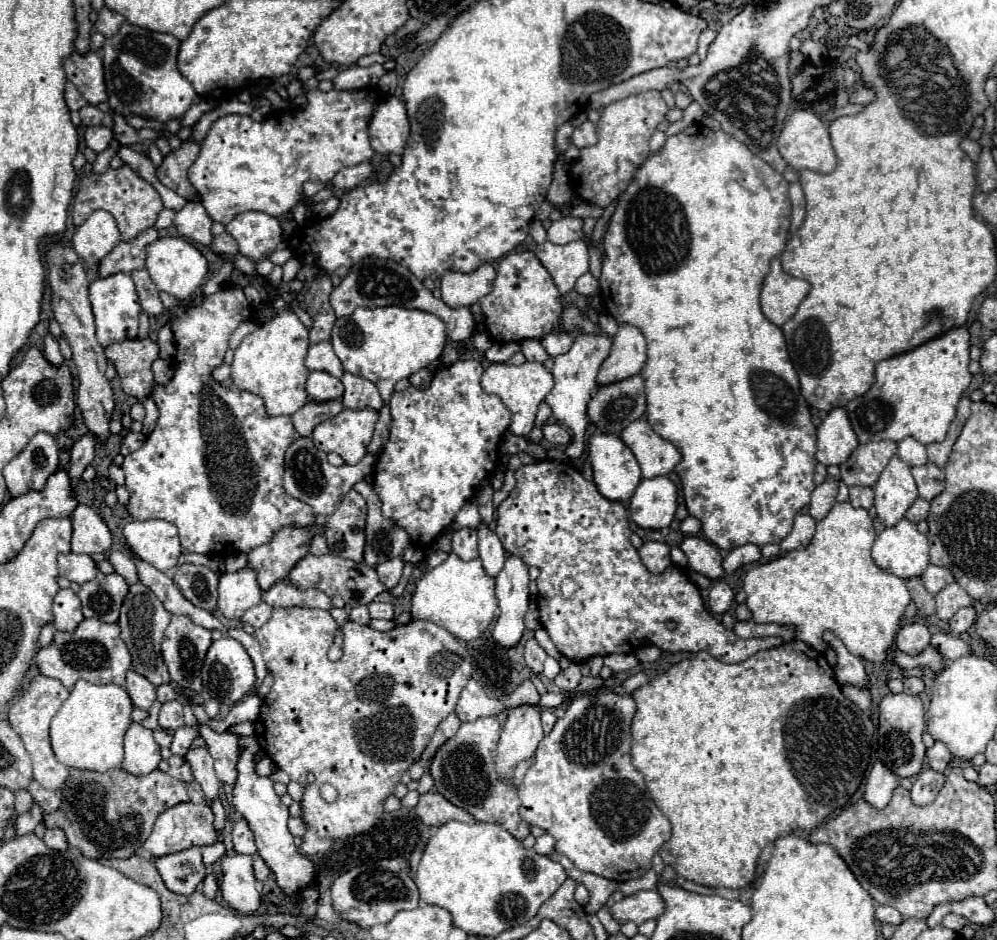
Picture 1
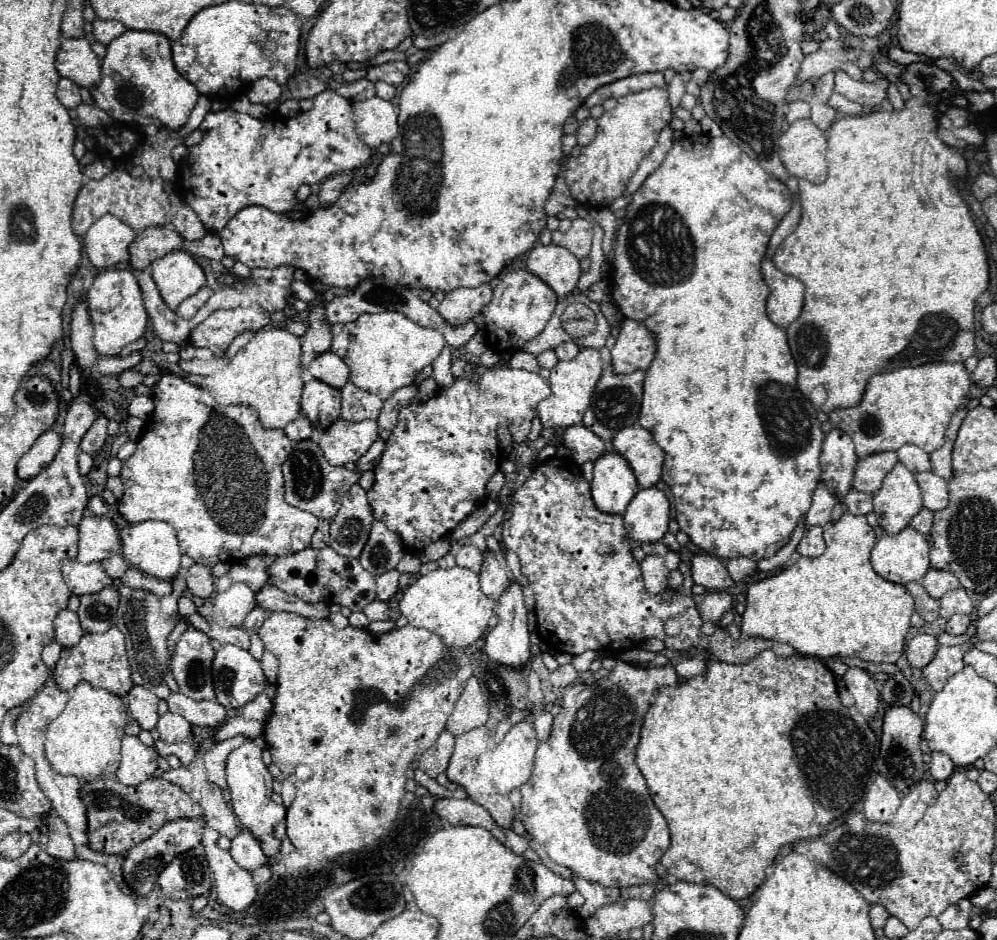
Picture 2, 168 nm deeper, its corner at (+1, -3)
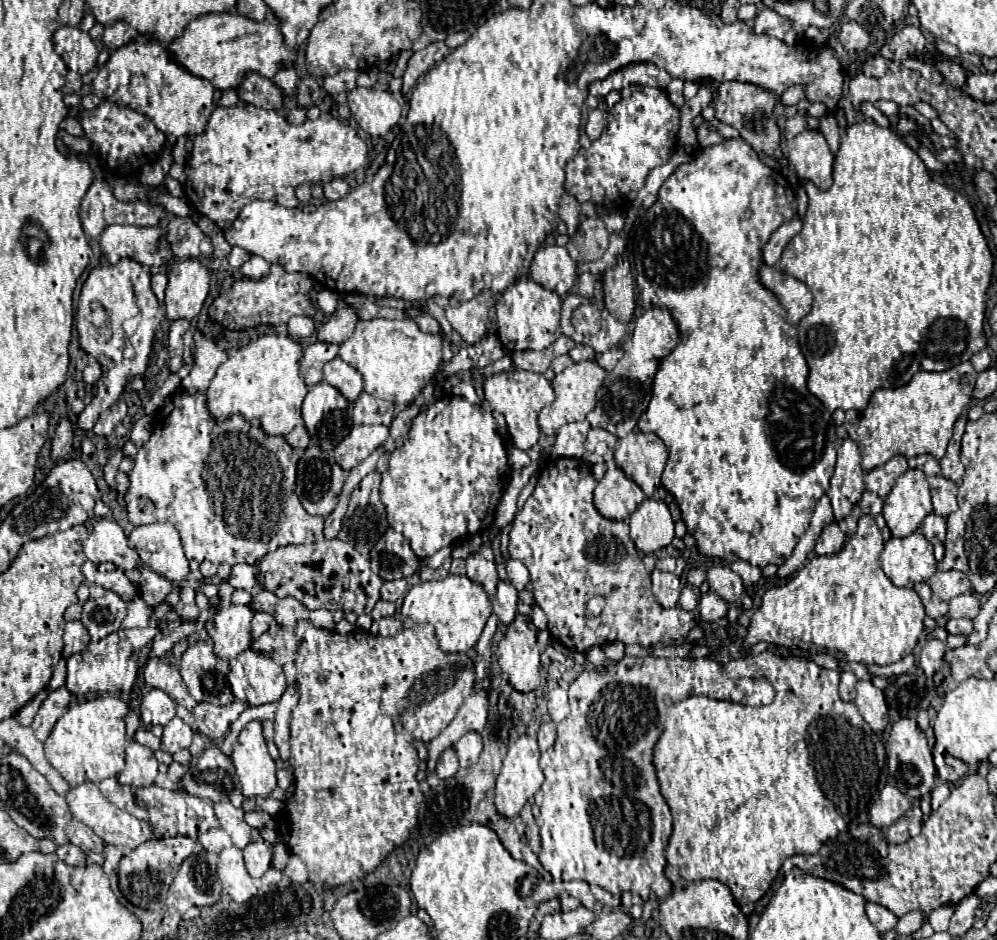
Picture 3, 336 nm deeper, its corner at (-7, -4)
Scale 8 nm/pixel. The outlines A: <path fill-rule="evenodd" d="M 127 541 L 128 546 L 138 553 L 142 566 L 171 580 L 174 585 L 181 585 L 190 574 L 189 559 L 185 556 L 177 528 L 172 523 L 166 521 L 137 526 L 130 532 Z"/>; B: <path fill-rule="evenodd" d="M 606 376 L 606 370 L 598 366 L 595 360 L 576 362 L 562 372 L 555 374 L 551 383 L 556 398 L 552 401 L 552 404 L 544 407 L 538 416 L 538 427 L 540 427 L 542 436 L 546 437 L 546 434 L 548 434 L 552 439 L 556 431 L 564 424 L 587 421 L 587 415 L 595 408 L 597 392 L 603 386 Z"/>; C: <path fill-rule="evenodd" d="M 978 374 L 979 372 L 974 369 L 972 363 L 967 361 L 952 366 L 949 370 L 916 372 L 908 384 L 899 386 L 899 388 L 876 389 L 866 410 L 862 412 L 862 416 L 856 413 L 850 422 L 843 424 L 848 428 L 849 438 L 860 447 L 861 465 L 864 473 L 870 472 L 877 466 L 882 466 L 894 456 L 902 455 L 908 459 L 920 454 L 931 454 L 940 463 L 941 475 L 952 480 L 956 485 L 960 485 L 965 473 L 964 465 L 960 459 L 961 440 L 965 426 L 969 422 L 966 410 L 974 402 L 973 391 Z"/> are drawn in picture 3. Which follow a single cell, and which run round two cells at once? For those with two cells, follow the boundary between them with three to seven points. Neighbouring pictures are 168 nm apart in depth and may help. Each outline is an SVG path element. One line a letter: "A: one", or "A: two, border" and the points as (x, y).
A: one
B: one
C: two, border (965, 412), (955, 420), (945, 453), (939, 461)

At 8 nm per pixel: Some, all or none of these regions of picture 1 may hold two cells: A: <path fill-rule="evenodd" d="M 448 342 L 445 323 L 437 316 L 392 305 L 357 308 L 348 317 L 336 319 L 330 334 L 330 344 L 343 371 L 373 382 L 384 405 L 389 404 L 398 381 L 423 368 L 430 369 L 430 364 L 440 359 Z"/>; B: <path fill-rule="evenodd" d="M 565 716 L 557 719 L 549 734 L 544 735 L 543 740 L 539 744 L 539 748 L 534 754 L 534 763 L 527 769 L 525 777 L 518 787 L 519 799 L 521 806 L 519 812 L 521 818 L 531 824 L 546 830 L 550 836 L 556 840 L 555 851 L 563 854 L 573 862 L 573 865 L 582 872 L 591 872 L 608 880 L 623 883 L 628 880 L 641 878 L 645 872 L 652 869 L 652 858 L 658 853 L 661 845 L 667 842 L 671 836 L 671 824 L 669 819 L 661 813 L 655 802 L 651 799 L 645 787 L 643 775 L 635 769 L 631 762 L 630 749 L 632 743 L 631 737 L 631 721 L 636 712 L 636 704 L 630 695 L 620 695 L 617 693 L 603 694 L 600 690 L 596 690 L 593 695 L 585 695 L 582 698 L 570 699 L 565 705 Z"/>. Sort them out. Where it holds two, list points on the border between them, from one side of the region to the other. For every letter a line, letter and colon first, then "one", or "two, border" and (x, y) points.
A: one
B: one

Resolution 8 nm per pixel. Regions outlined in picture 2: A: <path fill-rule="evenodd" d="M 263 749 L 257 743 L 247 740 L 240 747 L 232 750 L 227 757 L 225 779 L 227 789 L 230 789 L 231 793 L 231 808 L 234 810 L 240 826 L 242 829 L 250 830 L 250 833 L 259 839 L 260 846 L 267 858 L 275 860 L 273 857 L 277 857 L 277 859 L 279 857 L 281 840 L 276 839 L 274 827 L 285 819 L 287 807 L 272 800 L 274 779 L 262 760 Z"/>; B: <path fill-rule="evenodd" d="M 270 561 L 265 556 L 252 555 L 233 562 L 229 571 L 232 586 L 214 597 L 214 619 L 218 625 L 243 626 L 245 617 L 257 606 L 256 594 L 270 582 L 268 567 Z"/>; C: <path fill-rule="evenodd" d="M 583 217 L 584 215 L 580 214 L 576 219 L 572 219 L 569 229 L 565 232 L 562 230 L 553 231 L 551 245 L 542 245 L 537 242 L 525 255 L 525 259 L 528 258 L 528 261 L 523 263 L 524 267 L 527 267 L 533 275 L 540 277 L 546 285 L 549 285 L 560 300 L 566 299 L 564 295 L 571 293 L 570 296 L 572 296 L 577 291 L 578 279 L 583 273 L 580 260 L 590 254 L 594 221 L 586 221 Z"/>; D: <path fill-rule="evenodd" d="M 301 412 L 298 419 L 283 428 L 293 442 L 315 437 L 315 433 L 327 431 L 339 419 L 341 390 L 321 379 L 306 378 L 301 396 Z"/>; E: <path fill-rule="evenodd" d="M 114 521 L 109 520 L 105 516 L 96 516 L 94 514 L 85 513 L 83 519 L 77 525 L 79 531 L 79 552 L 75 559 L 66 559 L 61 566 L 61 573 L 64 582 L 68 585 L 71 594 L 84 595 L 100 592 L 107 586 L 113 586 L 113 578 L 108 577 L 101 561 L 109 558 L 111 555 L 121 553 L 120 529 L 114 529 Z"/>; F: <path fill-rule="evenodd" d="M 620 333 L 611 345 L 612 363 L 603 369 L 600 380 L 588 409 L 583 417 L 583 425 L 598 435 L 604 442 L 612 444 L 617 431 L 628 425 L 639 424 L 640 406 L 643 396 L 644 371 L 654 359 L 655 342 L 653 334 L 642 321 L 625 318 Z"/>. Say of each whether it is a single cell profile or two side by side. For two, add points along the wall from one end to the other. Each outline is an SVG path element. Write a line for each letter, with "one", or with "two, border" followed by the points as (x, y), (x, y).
A: one
B: two, border (233, 583), (236, 581), (245, 582), (256, 592)
C: two, border (553, 243), (565, 246), (580, 259)
D: two, border (302, 412), (310, 422), (316, 432)
E: two, border (75, 560), (82, 563), (96, 560), (100, 562)
F: two, border (611, 365), (616, 373), (627, 373), (636, 369), (643, 371)

